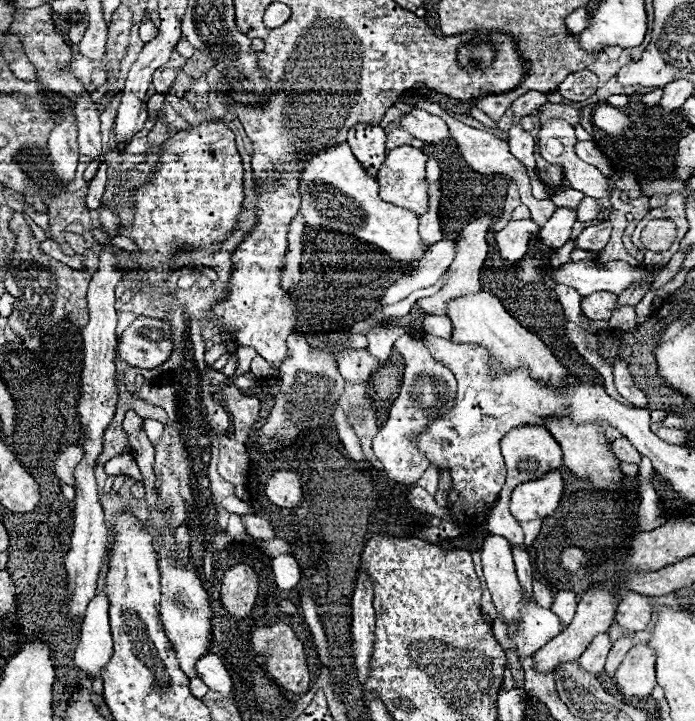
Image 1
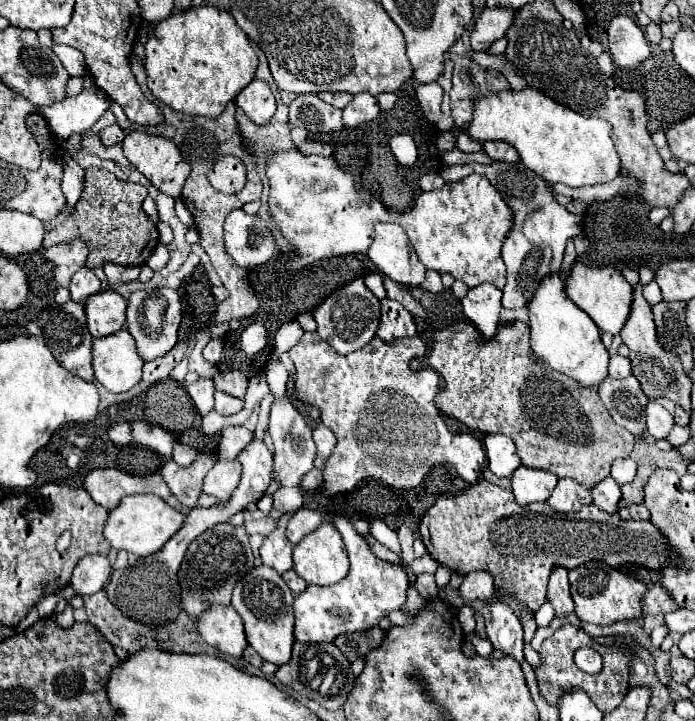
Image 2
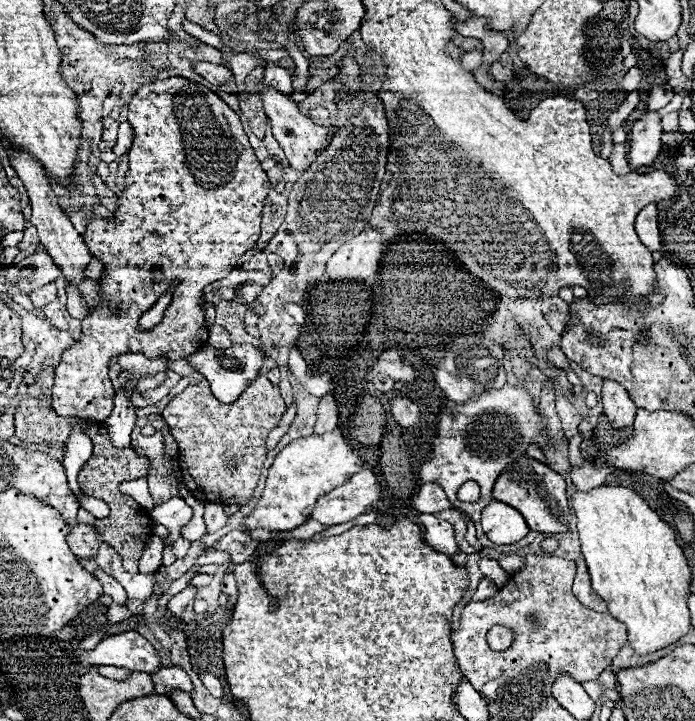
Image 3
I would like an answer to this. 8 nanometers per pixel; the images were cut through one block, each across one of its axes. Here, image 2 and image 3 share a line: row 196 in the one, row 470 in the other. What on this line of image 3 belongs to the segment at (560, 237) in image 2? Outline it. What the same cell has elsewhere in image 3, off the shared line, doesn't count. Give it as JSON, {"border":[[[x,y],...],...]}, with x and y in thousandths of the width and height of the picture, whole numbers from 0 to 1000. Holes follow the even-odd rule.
{"border":[[[745,635],[728,646],[711,671],[711,691],[740,702],[757,718],[760,730],[771,738],[817,738],[820,735],[820,705],[814,691],[812,663],[768,635]]]}

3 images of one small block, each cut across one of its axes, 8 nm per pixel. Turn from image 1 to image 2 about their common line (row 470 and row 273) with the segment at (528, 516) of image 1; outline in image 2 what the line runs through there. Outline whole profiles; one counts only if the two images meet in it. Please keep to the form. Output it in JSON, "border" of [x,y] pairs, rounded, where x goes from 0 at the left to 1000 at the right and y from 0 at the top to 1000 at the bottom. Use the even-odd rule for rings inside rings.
{"border":[[[803,377],[786,383],[774,394],[760,419],[760,433],[763,433],[760,447],[763,480],[774,497],[786,499],[791,510],[823,521],[837,535],[860,535],[872,524],[875,485],[863,474],[863,458],[840,430],[835,430],[820,413],[814,413],[812,391],[806,388]]]}

